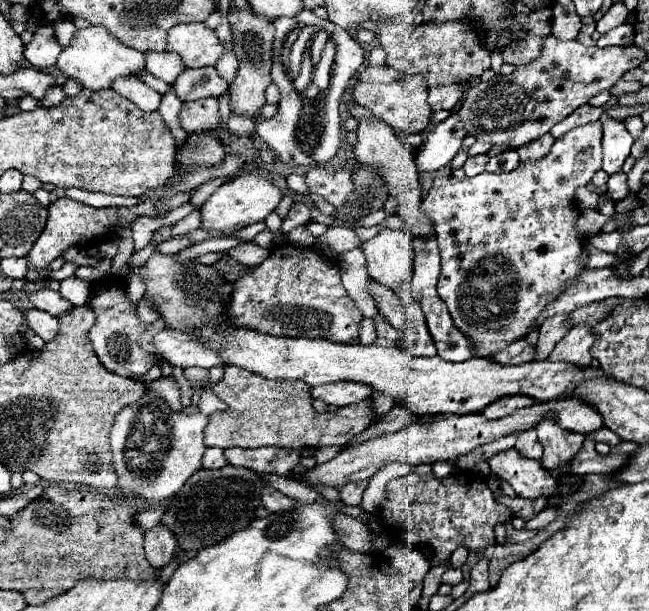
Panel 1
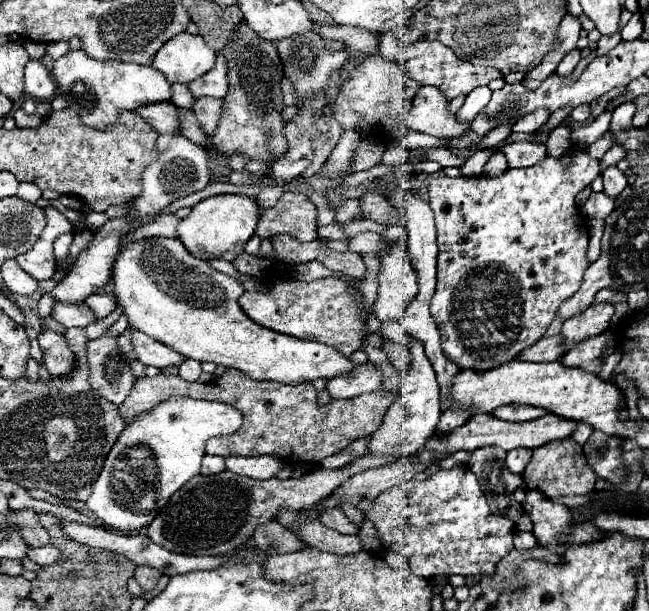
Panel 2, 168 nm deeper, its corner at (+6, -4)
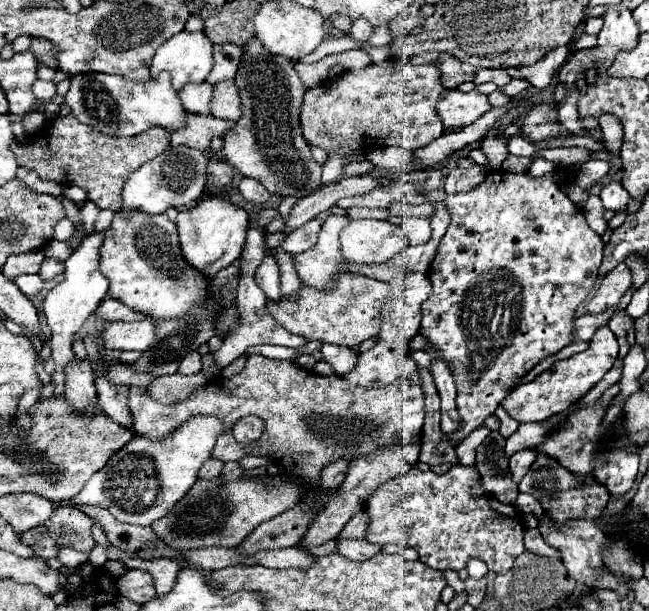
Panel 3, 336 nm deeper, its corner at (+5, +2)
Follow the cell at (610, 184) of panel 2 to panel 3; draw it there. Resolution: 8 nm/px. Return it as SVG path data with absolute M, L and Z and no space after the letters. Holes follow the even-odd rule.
M608 182L608 184L602 188L600 198L602 198L604 208L618 212L618 210L626 208L626 204L628 204L628 200L630 200L630 194L626 192L626 188L624 188L620 182Z

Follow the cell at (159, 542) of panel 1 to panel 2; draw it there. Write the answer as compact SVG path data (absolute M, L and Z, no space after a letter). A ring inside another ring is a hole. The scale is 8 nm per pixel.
M141 566L135 570L135 580L139 582L139 586L143 588L145 594L149 594L155 586L157 586L157 580L161 578L161 572L155 570L155 568L149 568L149 566Z

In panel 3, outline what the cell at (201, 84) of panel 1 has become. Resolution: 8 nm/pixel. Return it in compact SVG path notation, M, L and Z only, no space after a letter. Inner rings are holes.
M222 44L214 46L214 68L206 82L218 84L222 80L230 80L236 74L236 68L242 58L242 48L234 44Z

